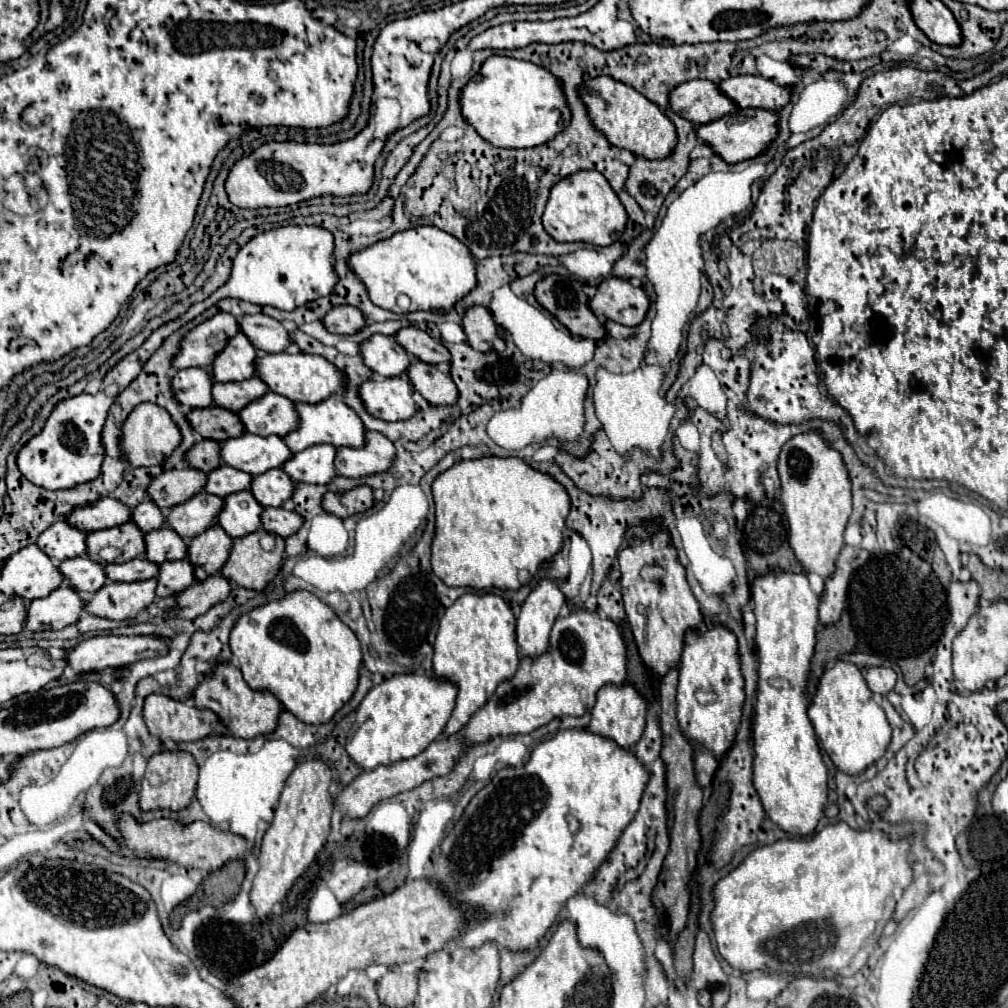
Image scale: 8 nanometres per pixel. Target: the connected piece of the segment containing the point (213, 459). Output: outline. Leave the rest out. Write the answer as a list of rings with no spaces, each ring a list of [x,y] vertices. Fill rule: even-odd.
[[[202,440],[196,446],[192,446],[192,450],[188,450],[186,460],[192,468],[198,468],[208,474],[208,472],[222,466],[220,444],[216,440]]]

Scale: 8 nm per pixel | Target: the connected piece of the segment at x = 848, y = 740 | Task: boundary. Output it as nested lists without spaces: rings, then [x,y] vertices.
[[[838,660],[834,666],[824,670],[808,716],[834,766],[850,776],[862,774],[868,766],[878,762],[892,738],[892,728],[882,706],[874,700],[874,694],[866,686],[862,670],[850,662]]]

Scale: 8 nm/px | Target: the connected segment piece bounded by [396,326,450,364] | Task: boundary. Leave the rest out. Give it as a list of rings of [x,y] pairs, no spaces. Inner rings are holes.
[[[406,326],[396,334],[396,340],[418,360],[426,364],[440,364],[450,362],[450,352],[444,348],[442,342],[434,340],[424,330],[418,330],[414,326]]]

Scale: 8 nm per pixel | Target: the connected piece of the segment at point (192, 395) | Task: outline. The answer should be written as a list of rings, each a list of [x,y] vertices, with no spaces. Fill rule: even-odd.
[[[184,368],[172,378],[172,388],[180,404],[190,408],[212,406],[212,374],[204,368]]]

